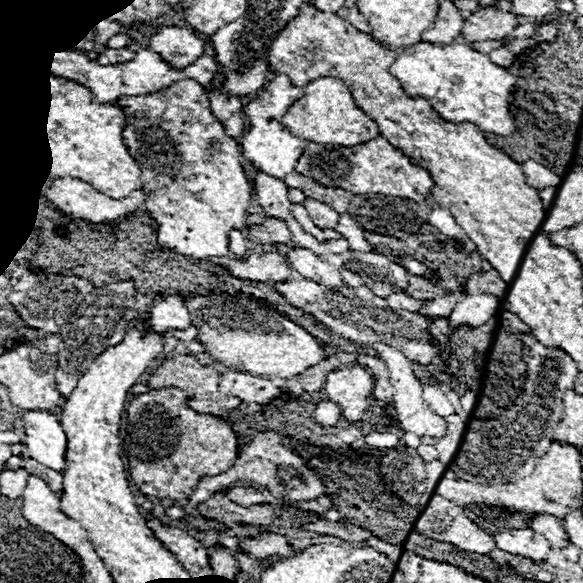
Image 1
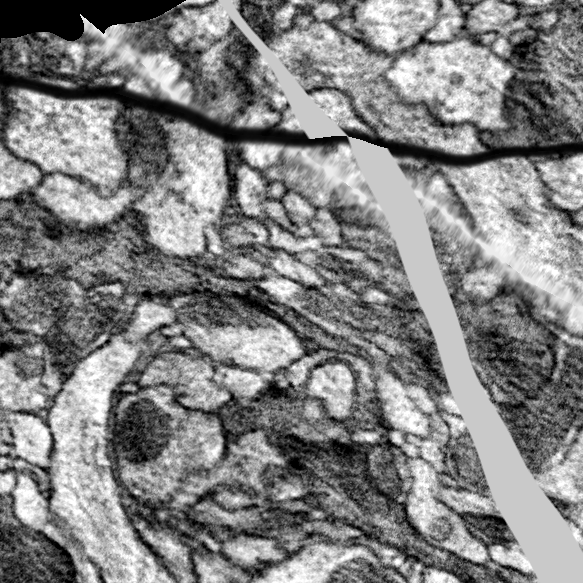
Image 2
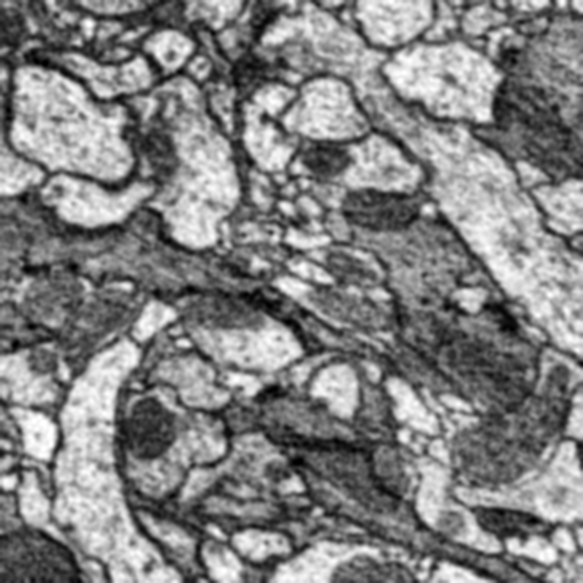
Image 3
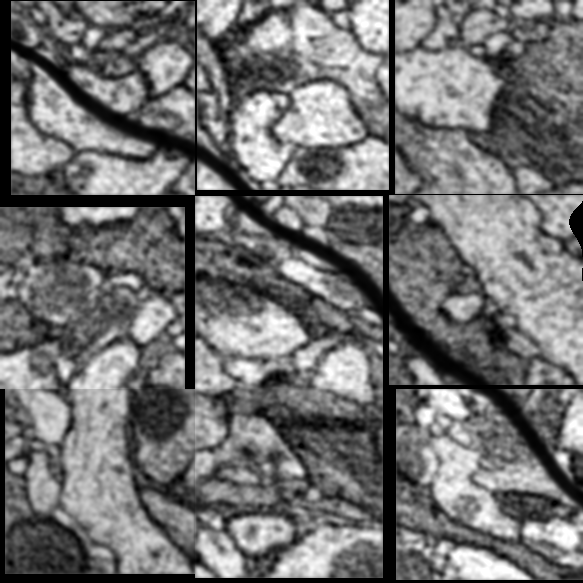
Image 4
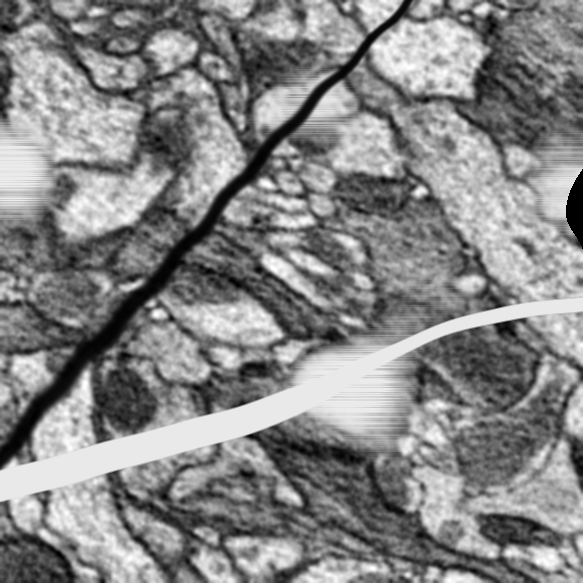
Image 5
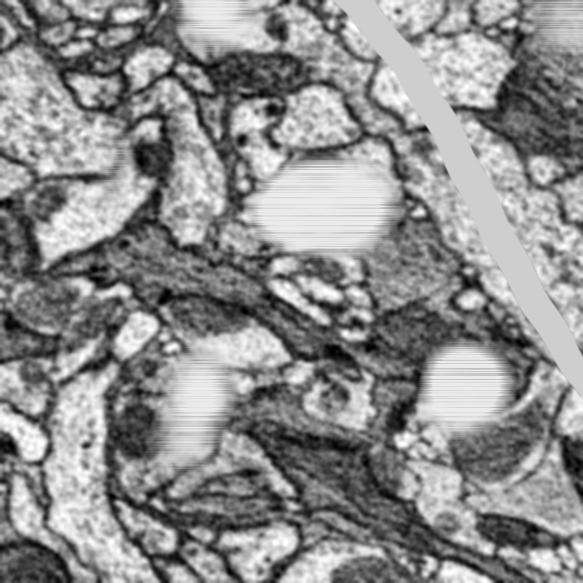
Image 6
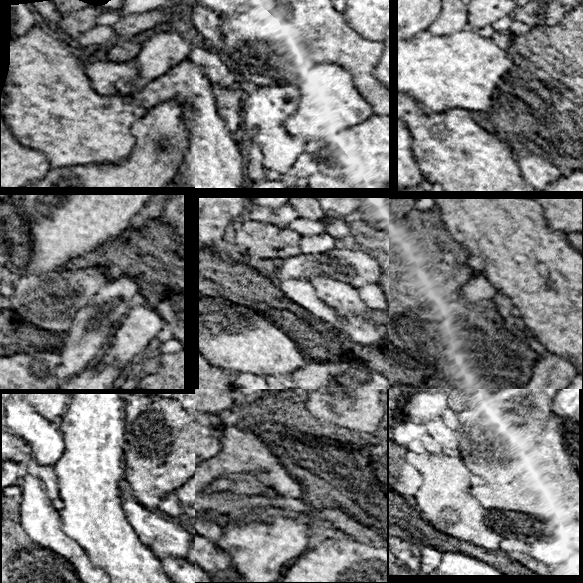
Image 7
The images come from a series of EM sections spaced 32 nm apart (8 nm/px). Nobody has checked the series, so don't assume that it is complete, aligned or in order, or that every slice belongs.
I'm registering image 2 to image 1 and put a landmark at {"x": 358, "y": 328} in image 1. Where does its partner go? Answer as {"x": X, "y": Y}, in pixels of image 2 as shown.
{"x": 337, "y": 324}

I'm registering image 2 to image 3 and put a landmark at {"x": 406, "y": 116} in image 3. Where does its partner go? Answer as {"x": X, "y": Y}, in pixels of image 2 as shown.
{"x": 410, "y": 124}

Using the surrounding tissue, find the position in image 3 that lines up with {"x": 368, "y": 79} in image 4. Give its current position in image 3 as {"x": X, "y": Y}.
{"x": 372, "y": 75}

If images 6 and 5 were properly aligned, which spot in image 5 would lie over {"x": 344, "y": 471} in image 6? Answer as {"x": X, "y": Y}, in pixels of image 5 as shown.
{"x": 349, "y": 482}

